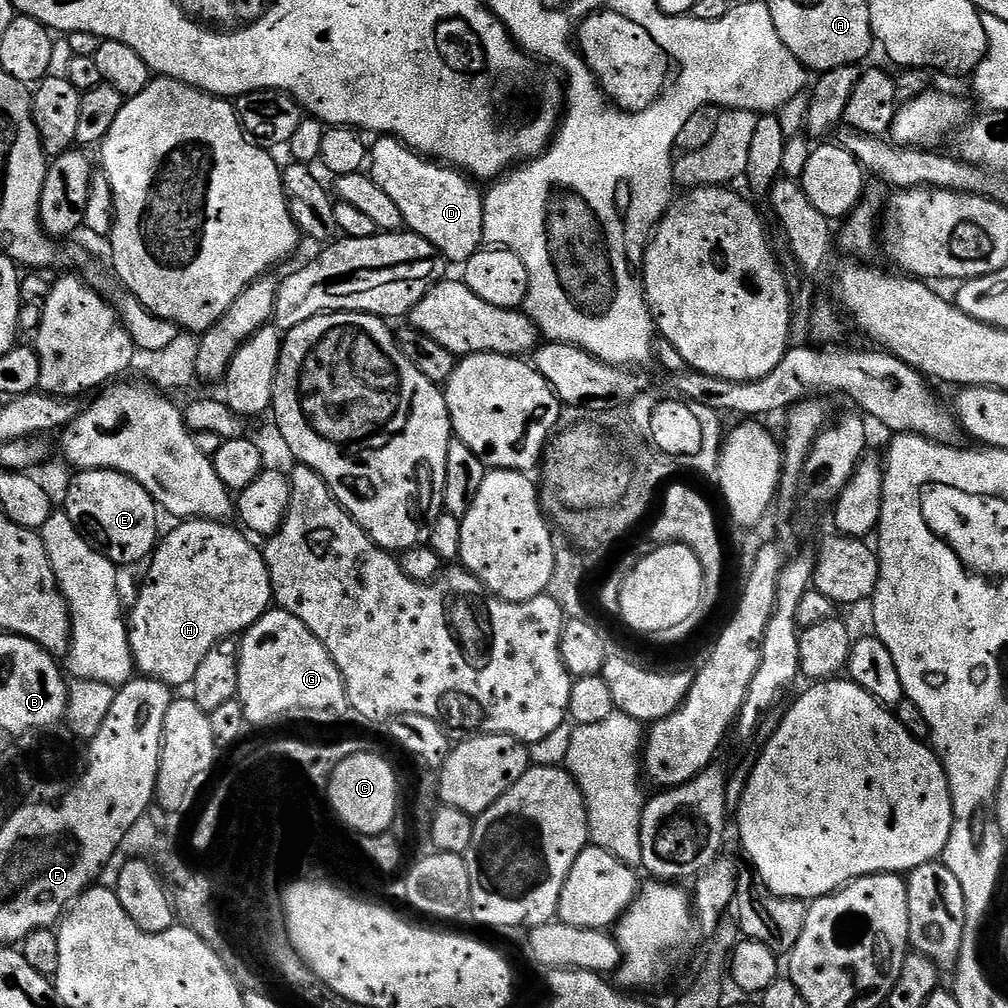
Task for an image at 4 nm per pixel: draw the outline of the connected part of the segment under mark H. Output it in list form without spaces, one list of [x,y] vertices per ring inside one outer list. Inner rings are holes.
[[[194,519],[175,526],[165,540],[163,537],[157,543],[147,565],[148,577],[127,622],[135,671],[179,690],[183,684],[191,685],[198,665],[212,648],[232,635],[244,633],[265,616],[273,607],[274,597],[263,551],[255,548],[239,527]]]

